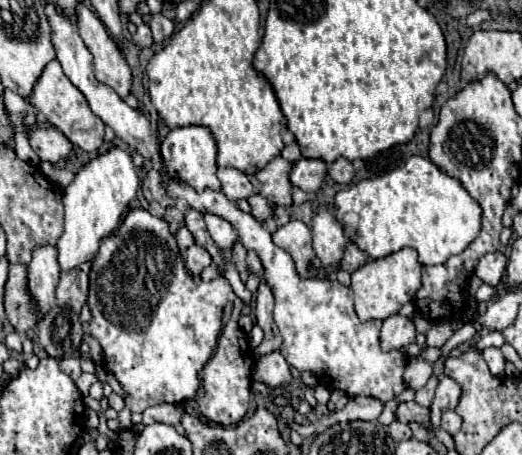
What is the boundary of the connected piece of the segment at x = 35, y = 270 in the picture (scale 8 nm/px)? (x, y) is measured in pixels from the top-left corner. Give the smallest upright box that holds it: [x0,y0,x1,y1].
[29,245,59,313]

